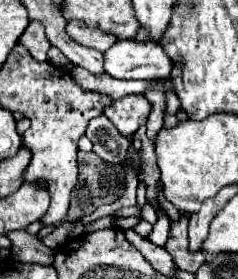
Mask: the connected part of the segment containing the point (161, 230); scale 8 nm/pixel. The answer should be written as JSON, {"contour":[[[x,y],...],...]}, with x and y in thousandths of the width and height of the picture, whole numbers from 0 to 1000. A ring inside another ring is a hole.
{"contour":[[[664,767],[664,796],[647,803],[639,832],[622,839],[622,860],[647,860],[664,882],[689,882],[697,875],[697,853],[706,853],[706,832],[714,832],[714,789],[697,767]]]}

